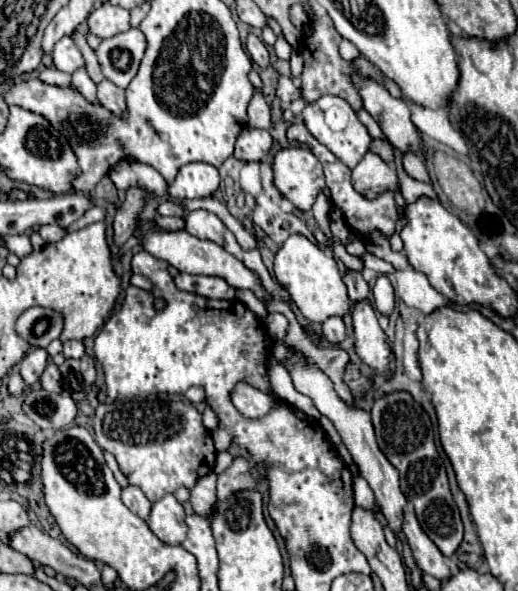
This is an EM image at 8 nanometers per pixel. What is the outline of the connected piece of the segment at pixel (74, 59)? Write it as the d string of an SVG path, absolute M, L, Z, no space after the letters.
M62 37L54 51L52 51L52 59L54 59L54 65L58 71L64 71L64 73L74 73L78 67L84 65L84 59L82 59L82 53L78 51L78 47L74 45L72 37Z

